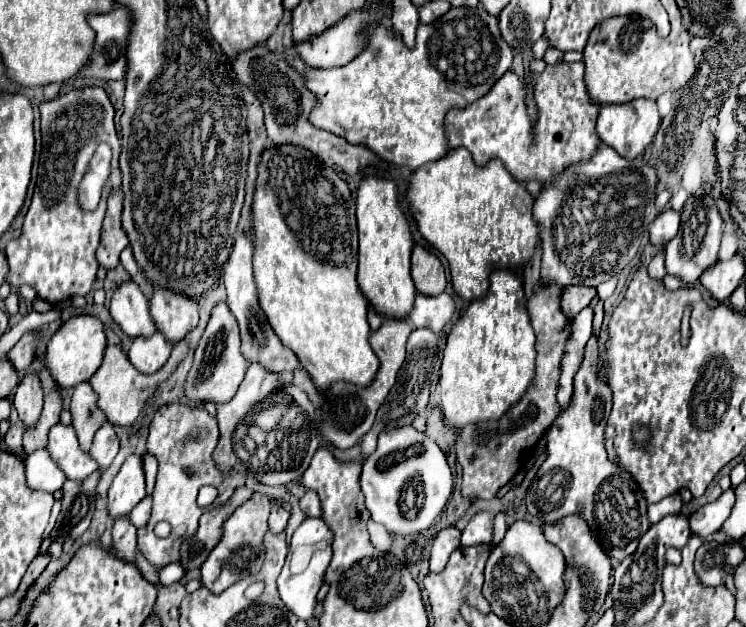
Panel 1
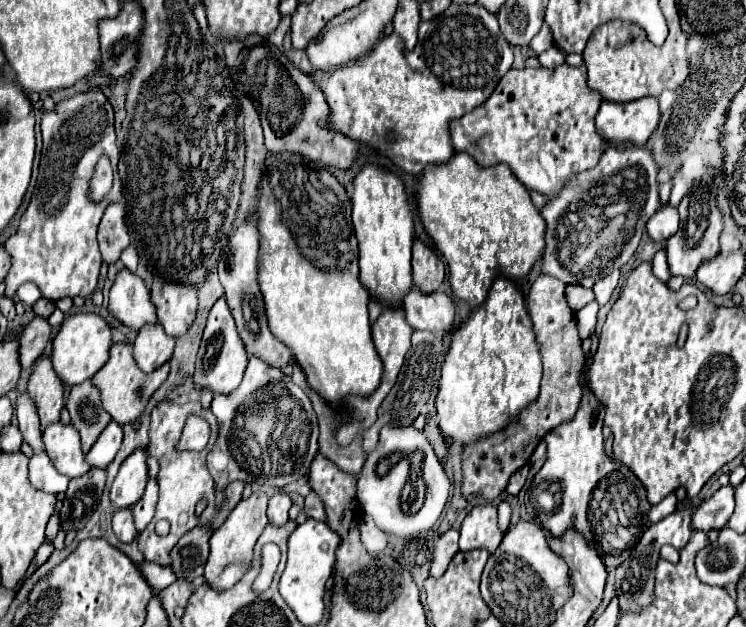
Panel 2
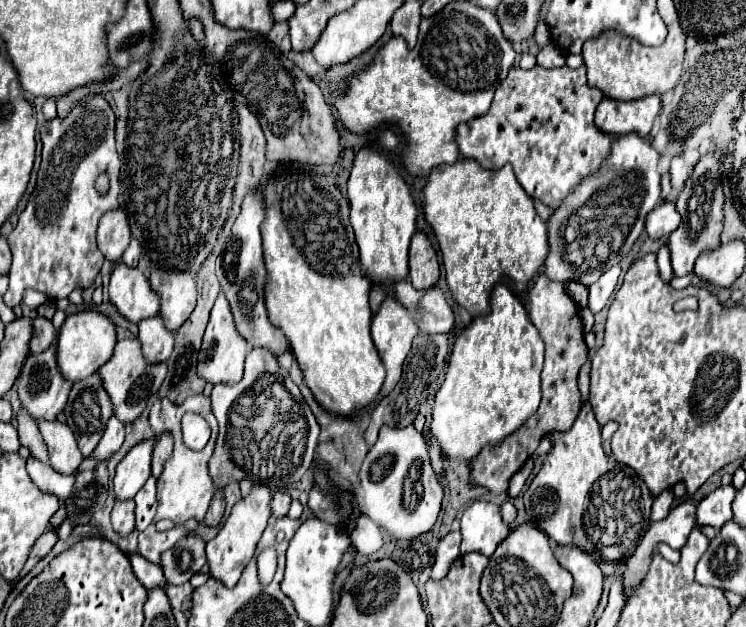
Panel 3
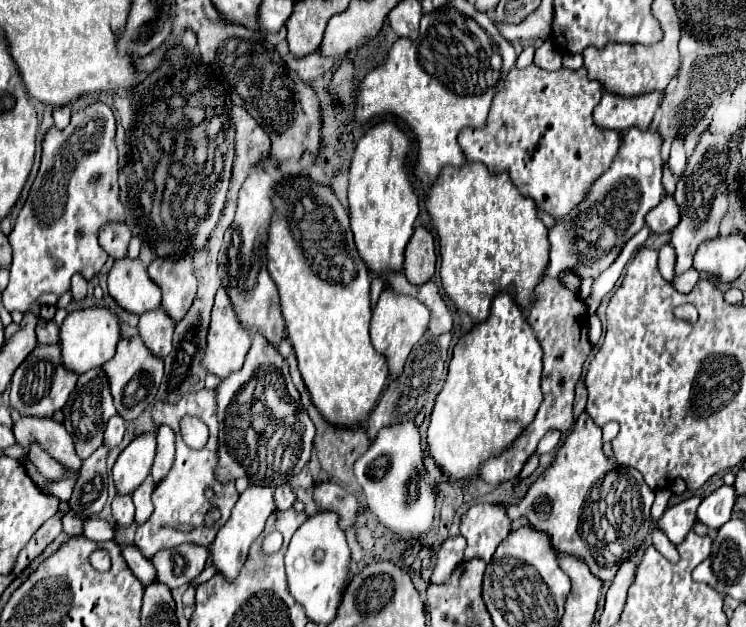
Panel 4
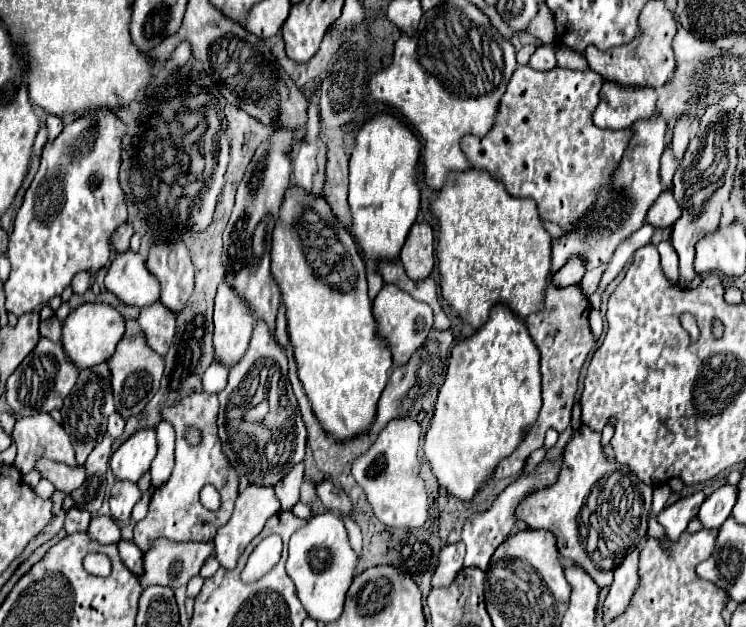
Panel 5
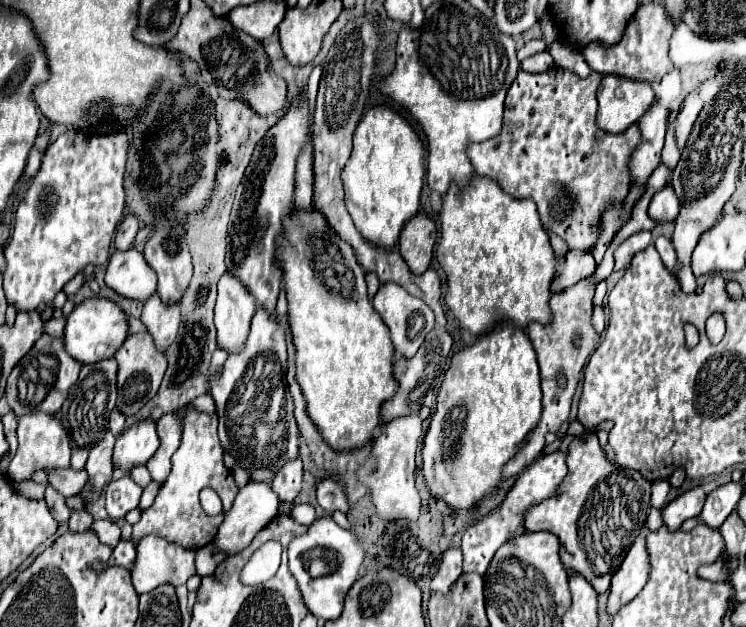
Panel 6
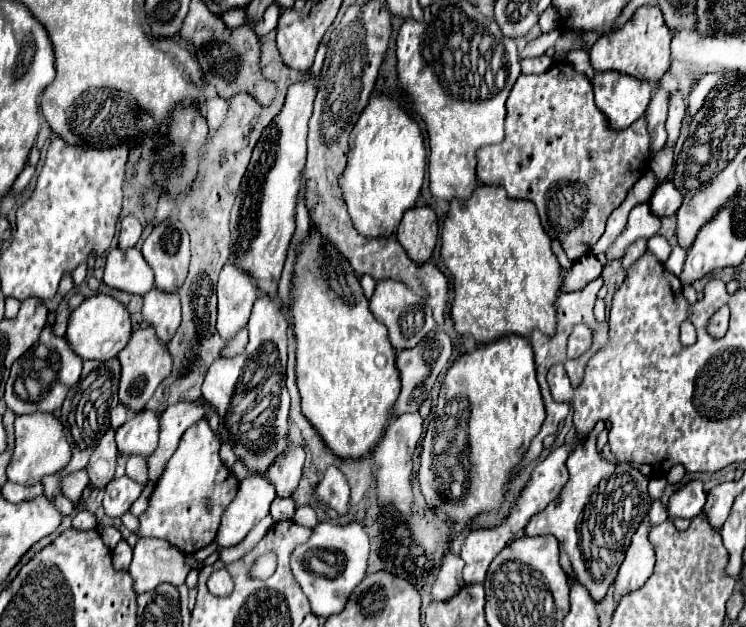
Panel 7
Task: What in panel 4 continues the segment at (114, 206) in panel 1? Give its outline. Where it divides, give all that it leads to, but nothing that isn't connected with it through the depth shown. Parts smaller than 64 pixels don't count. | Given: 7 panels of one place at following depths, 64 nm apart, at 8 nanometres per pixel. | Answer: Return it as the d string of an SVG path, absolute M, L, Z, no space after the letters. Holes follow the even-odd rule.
M106 222L100 228L100 246L114 260L120 260L126 256L130 238L132 238L132 232L124 222Z

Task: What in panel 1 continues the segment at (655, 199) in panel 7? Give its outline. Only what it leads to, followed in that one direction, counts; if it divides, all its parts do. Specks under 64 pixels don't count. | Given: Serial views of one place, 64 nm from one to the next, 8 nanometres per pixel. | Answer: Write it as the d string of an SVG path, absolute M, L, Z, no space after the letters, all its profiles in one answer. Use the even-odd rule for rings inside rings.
M666 208L662 214L656 216L652 226L648 228L650 244L662 248L678 234L678 230L680 230L680 214L674 212L672 208Z

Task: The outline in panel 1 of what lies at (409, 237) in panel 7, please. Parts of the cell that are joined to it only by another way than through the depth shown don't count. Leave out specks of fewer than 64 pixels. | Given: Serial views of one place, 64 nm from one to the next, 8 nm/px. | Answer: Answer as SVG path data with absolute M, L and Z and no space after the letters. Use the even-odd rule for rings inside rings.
M414 246L412 250L412 280L416 290L424 296L438 296L446 286L442 262L422 246Z

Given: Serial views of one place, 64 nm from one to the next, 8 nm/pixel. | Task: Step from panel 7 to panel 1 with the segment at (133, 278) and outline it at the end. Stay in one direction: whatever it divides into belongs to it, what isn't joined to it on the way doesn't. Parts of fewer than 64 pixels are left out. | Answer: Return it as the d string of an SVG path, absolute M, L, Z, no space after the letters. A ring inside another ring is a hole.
M124 282L112 296L110 314L114 322L122 328L122 332L130 338L150 338L156 328L152 324L150 312L148 312L148 300L138 288L138 284Z

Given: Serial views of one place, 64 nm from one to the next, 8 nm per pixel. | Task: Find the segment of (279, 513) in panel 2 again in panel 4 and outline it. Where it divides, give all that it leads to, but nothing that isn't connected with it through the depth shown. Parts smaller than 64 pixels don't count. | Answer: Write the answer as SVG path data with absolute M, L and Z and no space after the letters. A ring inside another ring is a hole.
M282 484L276 488L276 494L274 494L276 510L288 510L294 504L294 500L296 500L296 496L294 496L290 484Z

